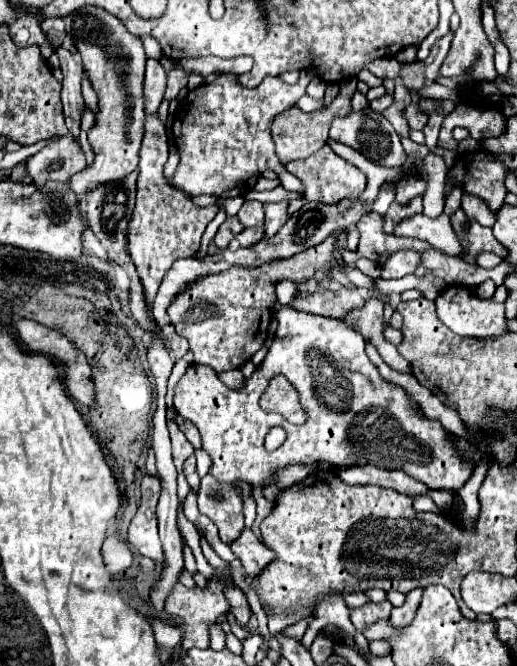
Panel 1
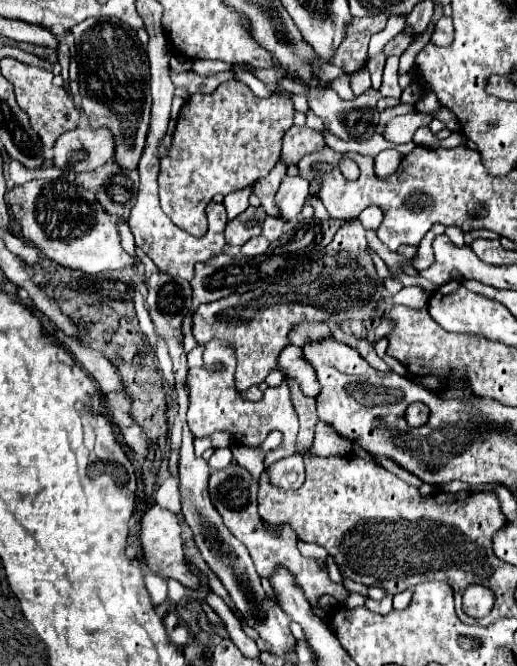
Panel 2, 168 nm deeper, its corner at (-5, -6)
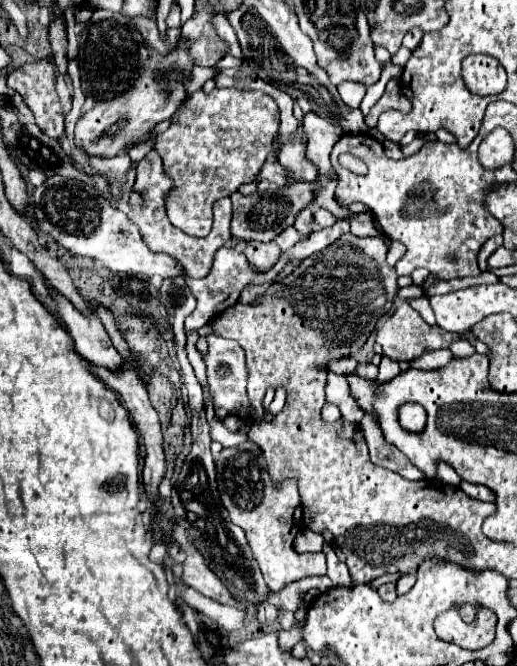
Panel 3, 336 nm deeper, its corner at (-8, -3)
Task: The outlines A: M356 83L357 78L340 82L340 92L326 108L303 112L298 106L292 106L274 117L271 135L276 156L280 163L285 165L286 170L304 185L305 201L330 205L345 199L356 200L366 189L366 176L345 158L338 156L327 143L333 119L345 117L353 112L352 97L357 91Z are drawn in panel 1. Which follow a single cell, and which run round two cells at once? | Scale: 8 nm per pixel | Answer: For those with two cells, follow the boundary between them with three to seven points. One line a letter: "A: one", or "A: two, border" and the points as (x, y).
A: two, border (327, 143), (307, 157), (289, 161), (285, 165)

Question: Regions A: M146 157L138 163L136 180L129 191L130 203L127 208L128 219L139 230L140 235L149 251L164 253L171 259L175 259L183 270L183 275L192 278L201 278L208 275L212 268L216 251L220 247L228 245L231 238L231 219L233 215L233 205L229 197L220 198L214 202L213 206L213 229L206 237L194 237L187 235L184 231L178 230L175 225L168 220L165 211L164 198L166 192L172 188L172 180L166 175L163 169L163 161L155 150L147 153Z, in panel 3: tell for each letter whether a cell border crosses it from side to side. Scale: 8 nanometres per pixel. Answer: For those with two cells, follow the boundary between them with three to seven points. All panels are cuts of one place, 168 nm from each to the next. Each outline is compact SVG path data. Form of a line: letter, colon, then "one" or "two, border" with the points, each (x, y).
A: one

